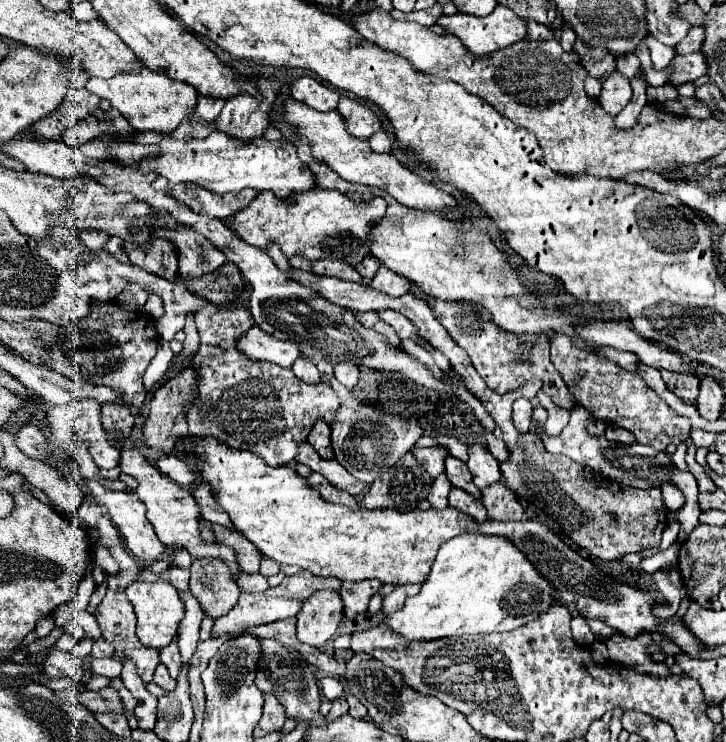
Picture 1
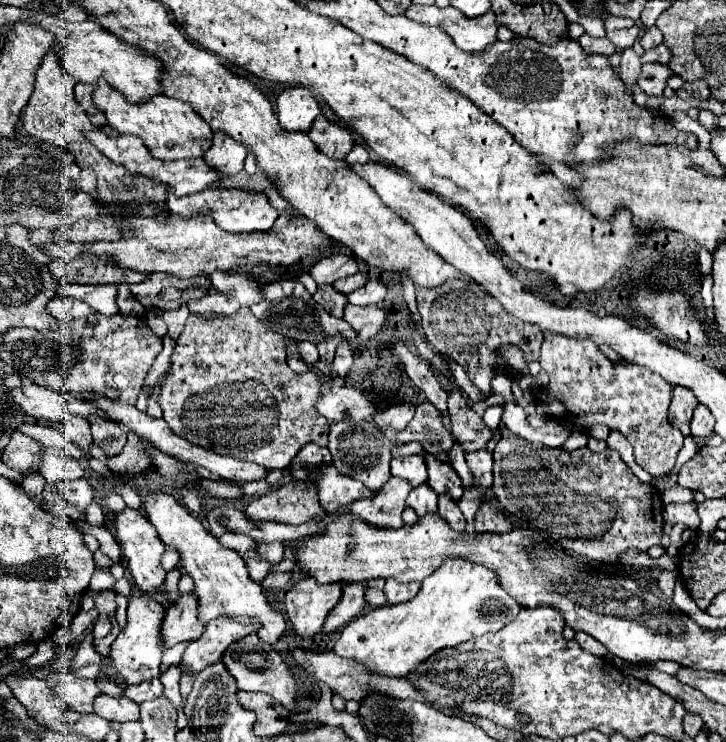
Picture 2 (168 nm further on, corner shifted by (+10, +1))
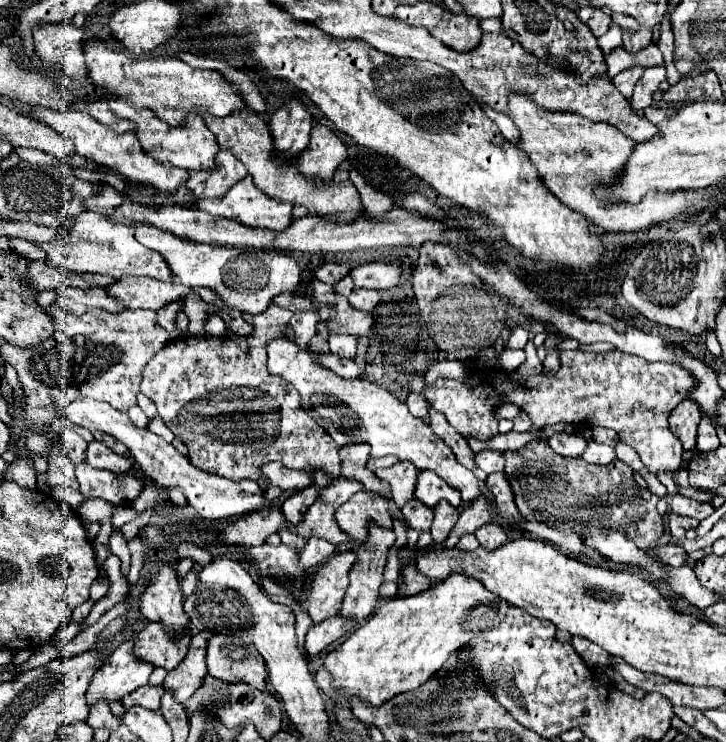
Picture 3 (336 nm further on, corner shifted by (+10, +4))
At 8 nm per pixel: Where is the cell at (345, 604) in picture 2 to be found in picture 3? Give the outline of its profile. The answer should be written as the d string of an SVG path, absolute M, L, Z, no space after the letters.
M328 617L326 621L314 625L308 633L306 633L306 651L310 657L320 655L324 649L328 649L332 643L336 643L338 639L350 635L356 629L356 621L352 619L344 619L344 617Z

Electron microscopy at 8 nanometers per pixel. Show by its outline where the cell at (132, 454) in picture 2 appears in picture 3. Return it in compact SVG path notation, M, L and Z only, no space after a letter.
M92 441L88 443L86 449L86 463L90 467L98 467L98 469L108 469L108 471L118 471L118 473L126 473L132 469L132 461L128 457L120 457L114 451L110 451L104 443L100 441Z

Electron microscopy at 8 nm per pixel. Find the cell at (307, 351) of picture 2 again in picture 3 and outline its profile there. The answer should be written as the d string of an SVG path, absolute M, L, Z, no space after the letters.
M312 355L320 365L324 365L326 369L332 369L334 373L338 373L344 379L356 379L362 375L360 367L352 361L352 359L340 359L336 355Z

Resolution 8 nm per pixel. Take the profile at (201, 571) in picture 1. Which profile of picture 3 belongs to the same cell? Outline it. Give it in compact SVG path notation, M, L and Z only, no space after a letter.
M148 623L140 633L134 635L134 653L144 663L172 671L186 657L188 643L190 633L182 639L172 641L172 637L168 637L168 631L164 631L164 625Z

